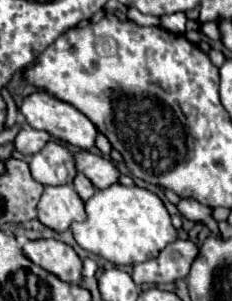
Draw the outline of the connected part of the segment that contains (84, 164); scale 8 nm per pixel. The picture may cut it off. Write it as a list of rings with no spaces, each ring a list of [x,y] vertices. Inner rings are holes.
[[[89,151],[75,153],[75,165],[81,173],[85,173],[97,189],[107,189],[109,185],[119,183],[119,169],[105,157],[93,155]]]

